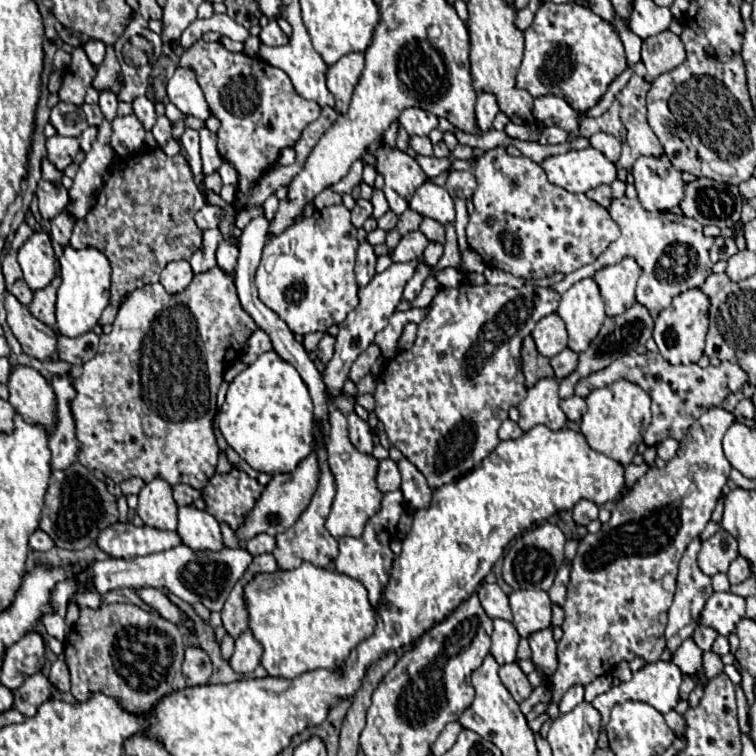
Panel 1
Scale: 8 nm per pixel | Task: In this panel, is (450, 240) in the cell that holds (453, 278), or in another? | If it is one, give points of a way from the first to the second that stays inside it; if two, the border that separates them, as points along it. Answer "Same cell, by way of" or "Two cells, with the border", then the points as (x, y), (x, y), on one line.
Two cells, with the border (436, 277), (437, 274), (441, 273), (443, 270), (445, 270), (445, 268), (451, 267), (458, 269)

